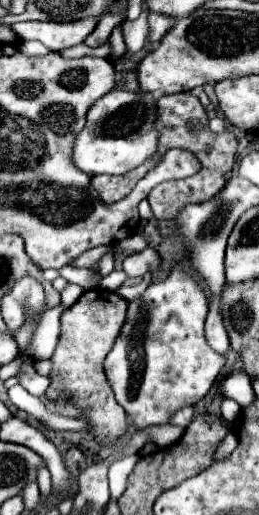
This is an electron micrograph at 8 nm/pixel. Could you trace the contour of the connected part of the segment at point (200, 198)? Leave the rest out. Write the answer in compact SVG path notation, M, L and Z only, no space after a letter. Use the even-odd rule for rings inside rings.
M180 92L180 94L170 94L170 96L162 96L158 100L158 122L156 128L162 132L160 136L160 146L158 150L170 150L170 148L184 148L194 152L194 156L202 162L202 170L190 178L184 180L172 180L172 182L164 182L160 186L156 186L150 196L148 202L152 206L154 218L156 220L172 220L174 214L178 214L186 204L198 204L198 202L206 202L212 196L216 196L222 186L226 184L224 174L232 172L234 168L234 160L236 160L236 148L238 148L238 140L230 130L224 130L222 134L216 134L208 128L208 114L206 108L200 104L200 100L192 94Z

